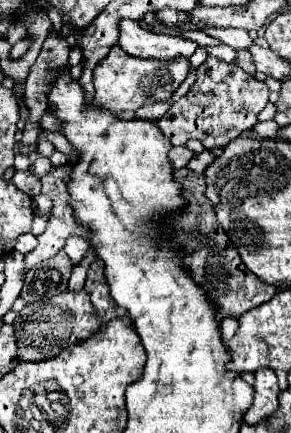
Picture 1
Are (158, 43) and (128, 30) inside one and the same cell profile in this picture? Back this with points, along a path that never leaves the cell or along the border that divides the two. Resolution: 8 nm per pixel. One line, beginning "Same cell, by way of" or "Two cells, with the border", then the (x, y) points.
Same cell, by way of (143, 43)

